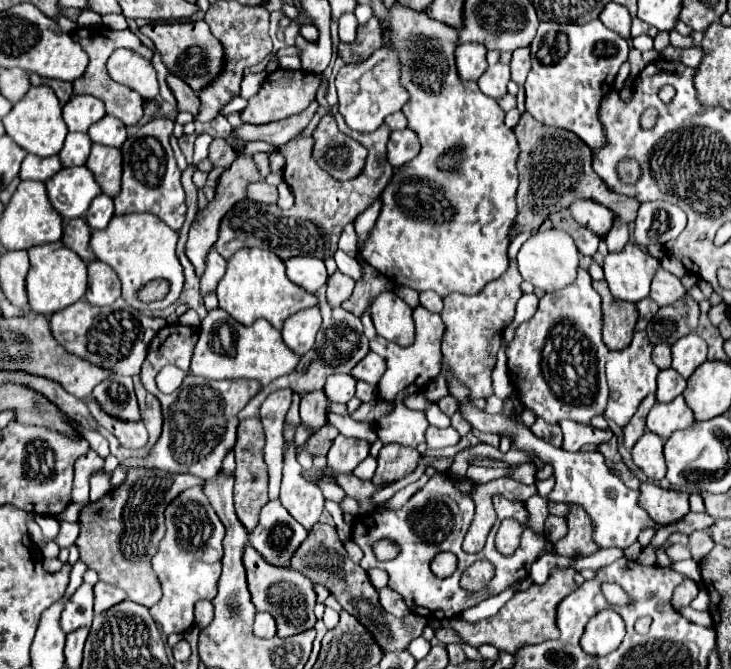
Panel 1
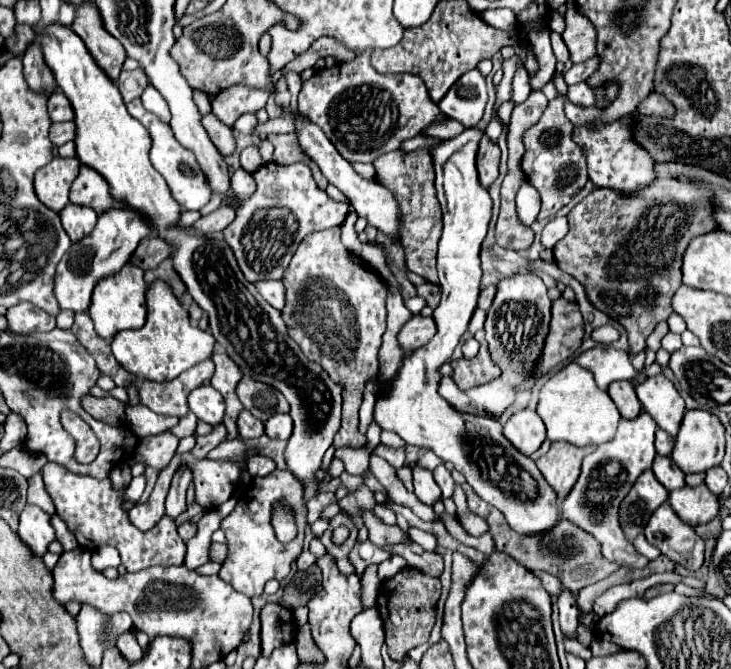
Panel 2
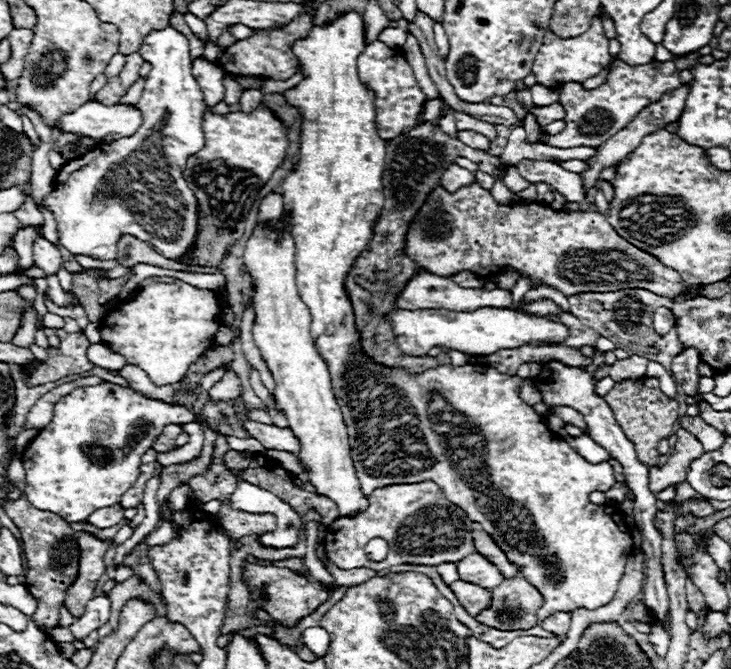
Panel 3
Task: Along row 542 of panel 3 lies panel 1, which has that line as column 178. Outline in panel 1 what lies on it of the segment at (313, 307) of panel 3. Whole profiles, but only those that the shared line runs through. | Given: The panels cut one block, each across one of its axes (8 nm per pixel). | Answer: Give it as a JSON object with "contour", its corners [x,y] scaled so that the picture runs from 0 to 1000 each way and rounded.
{"contour":[[[276,726],[257,729],[227,759],[227,801],[211,831],[208,849],[222,870],[224,891],[205,909],[208,924],[222,936],[224,948],[254,945],[265,933],[265,903],[271,897],[290,897],[298,882],[304,849],[304,804],[306,786],[287,756]]]}

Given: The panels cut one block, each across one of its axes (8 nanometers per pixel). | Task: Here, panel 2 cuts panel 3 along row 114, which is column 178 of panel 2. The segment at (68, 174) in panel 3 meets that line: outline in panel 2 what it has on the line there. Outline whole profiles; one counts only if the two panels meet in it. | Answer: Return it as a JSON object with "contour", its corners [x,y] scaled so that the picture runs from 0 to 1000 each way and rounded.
{"contour":[[[183,146],[183,149],[175,152],[172,158],[175,158],[175,167],[178,167],[189,182],[194,182],[194,185],[202,191],[202,197],[205,197],[205,203],[208,203],[205,242],[208,242],[208,248],[224,263],[224,269],[230,272],[230,281],[233,281],[238,299],[241,299],[249,311],[254,311],[254,314],[274,314],[274,311],[287,299],[290,284],[287,284],[287,278],[285,278],[282,260],[276,257],[276,251],[274,251],[271,242],[268,242],[265,227],[260,227],[260,224],[254,224],[249,215],[244,215],[244,209],[238,209],[238,203],[235,203],[235,197],[233,197],[233,188],[230,188],[227,182],[222,182],[216,173],[205,170],[202,164],[197,164],[192,146]]]}

